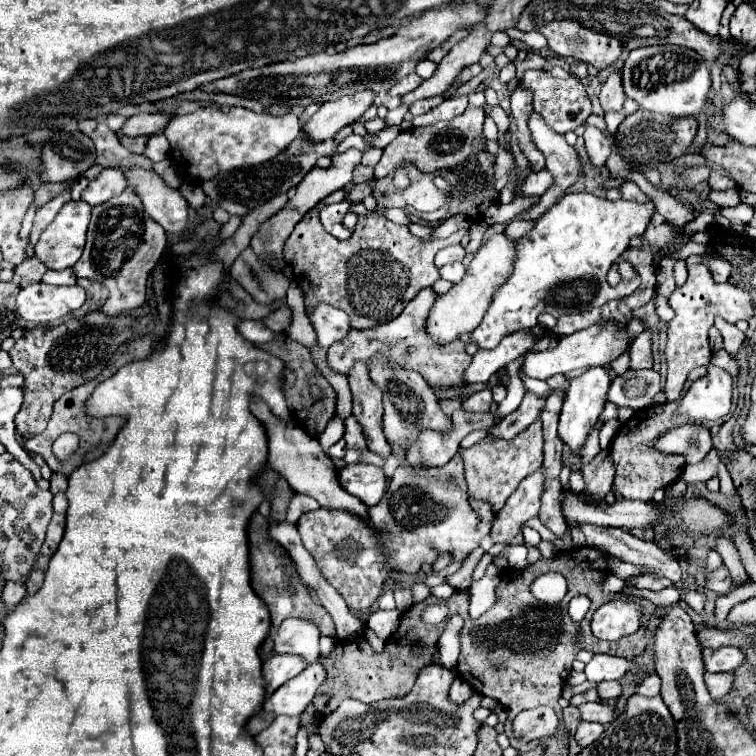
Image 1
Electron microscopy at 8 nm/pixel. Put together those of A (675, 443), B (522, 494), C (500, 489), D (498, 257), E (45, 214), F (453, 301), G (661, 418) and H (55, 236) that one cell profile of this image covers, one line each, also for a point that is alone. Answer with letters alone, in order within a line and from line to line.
A
B
C
D F
E
G
H

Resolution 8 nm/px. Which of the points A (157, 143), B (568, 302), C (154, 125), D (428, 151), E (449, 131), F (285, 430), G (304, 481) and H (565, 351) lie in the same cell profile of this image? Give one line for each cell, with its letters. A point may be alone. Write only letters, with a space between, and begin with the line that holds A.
A
B
C
D E
F G
H

